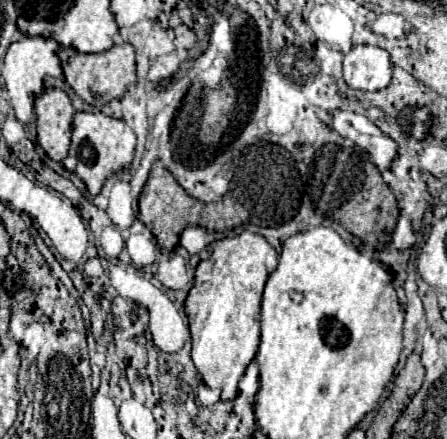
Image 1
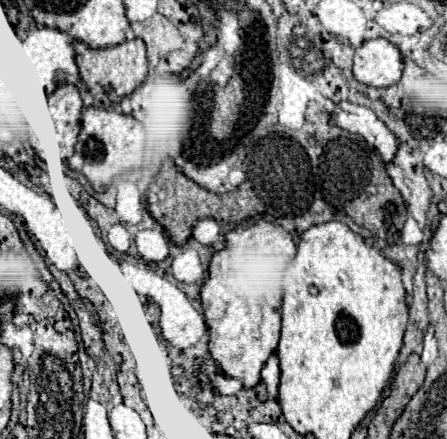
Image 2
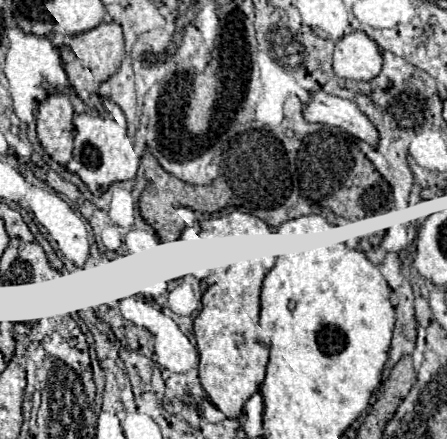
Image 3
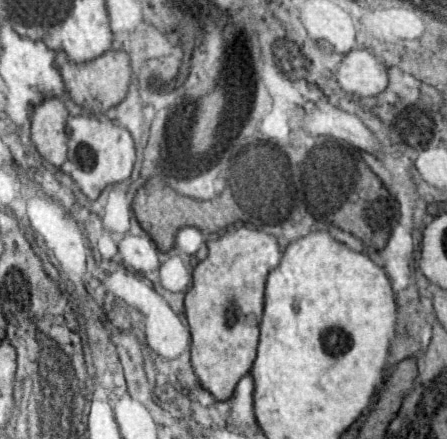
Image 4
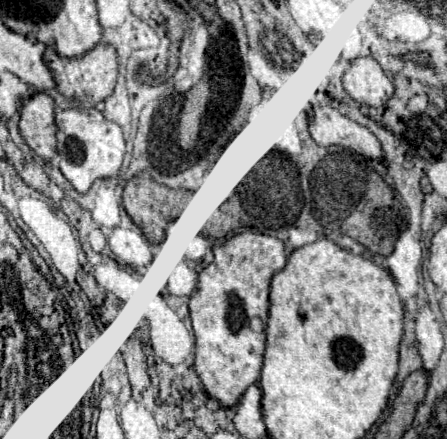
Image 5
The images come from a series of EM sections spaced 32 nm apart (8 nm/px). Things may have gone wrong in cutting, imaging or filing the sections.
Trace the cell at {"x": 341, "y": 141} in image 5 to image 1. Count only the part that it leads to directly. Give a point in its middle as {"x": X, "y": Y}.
{"x": 355, "y": 127}

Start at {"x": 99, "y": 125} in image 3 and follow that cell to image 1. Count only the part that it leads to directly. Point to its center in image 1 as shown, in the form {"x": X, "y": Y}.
{"x": 101, "y": 144}

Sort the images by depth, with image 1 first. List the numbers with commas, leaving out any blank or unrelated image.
1, 2, 3, 4, 5

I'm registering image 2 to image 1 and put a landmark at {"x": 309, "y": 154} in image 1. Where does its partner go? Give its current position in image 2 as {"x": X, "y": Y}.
{"x": 322, "y": 147}

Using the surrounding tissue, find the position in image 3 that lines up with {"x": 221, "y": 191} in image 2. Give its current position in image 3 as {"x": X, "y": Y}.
{"x": 198, "y": 183}

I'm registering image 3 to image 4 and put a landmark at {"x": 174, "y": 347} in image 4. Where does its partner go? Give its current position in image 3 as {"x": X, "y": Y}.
{"x": 182, "y": 364}

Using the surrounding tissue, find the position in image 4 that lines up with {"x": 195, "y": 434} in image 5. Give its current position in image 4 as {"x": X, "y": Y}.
{"x": 190, "y": 430}

